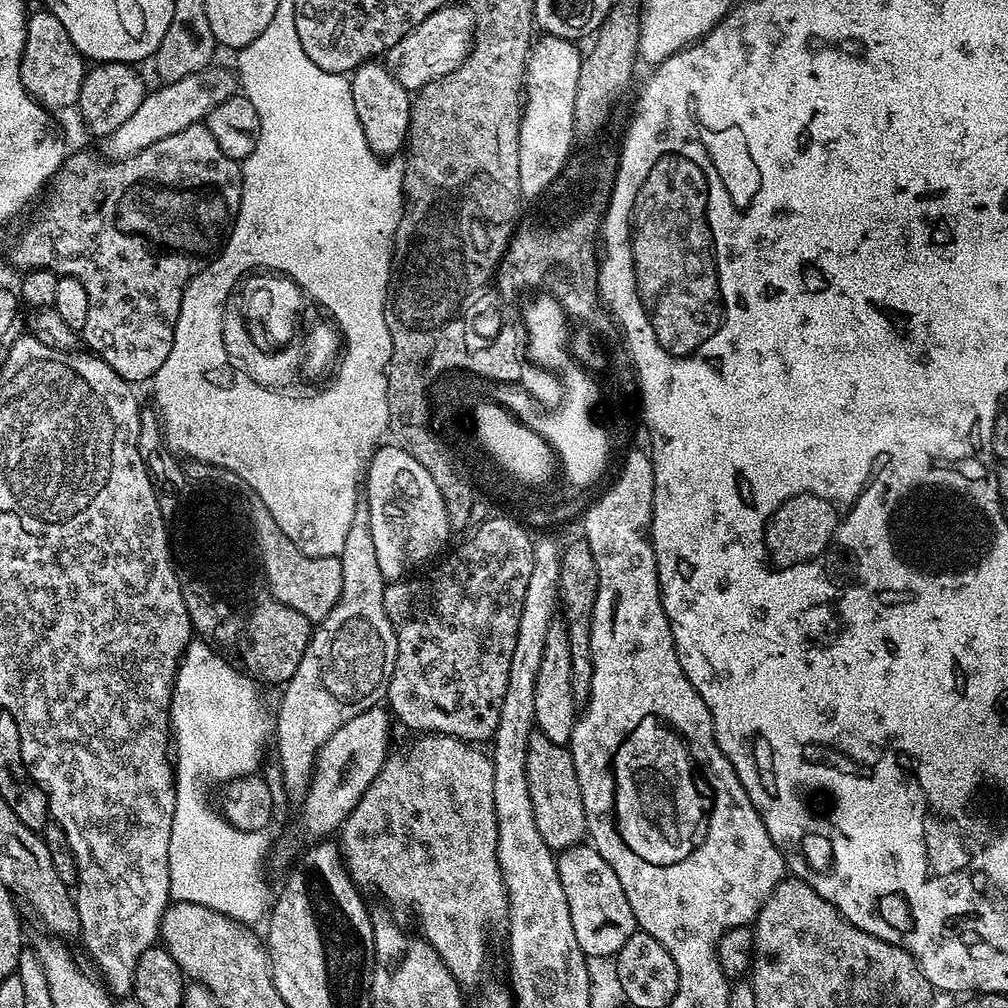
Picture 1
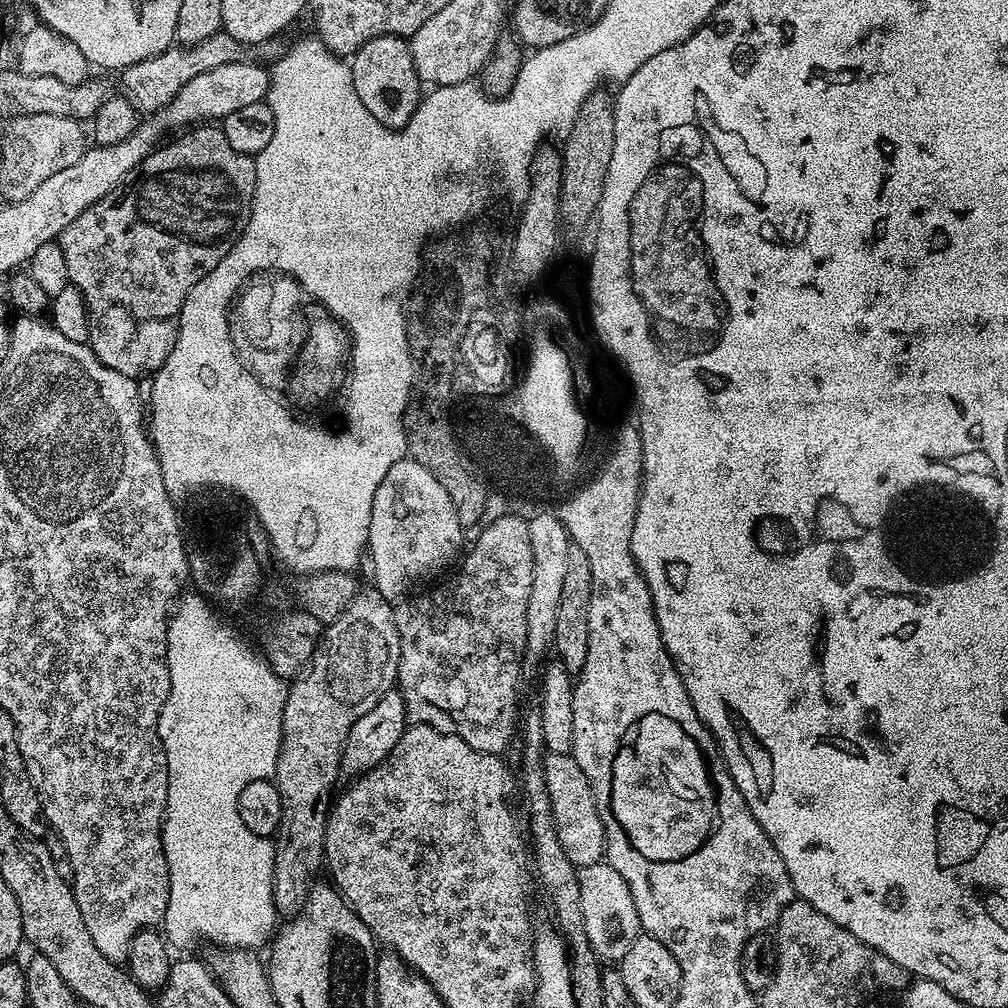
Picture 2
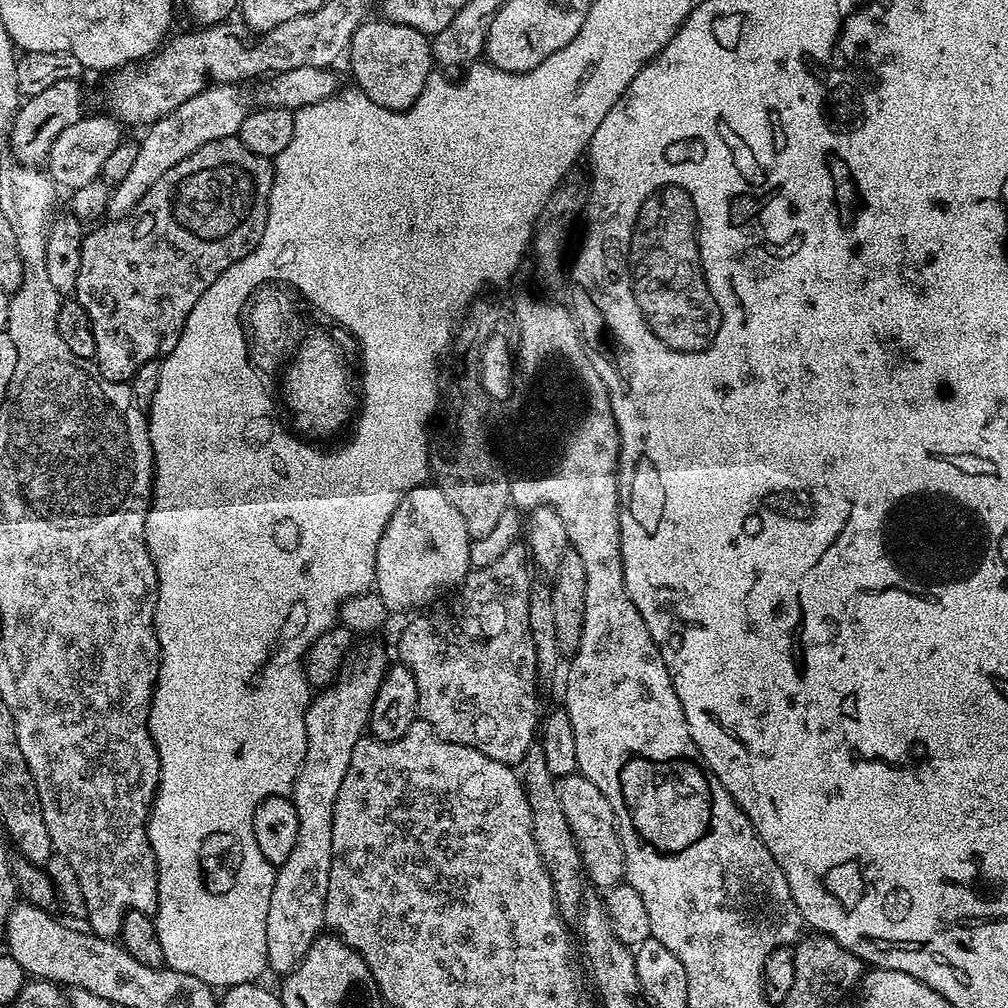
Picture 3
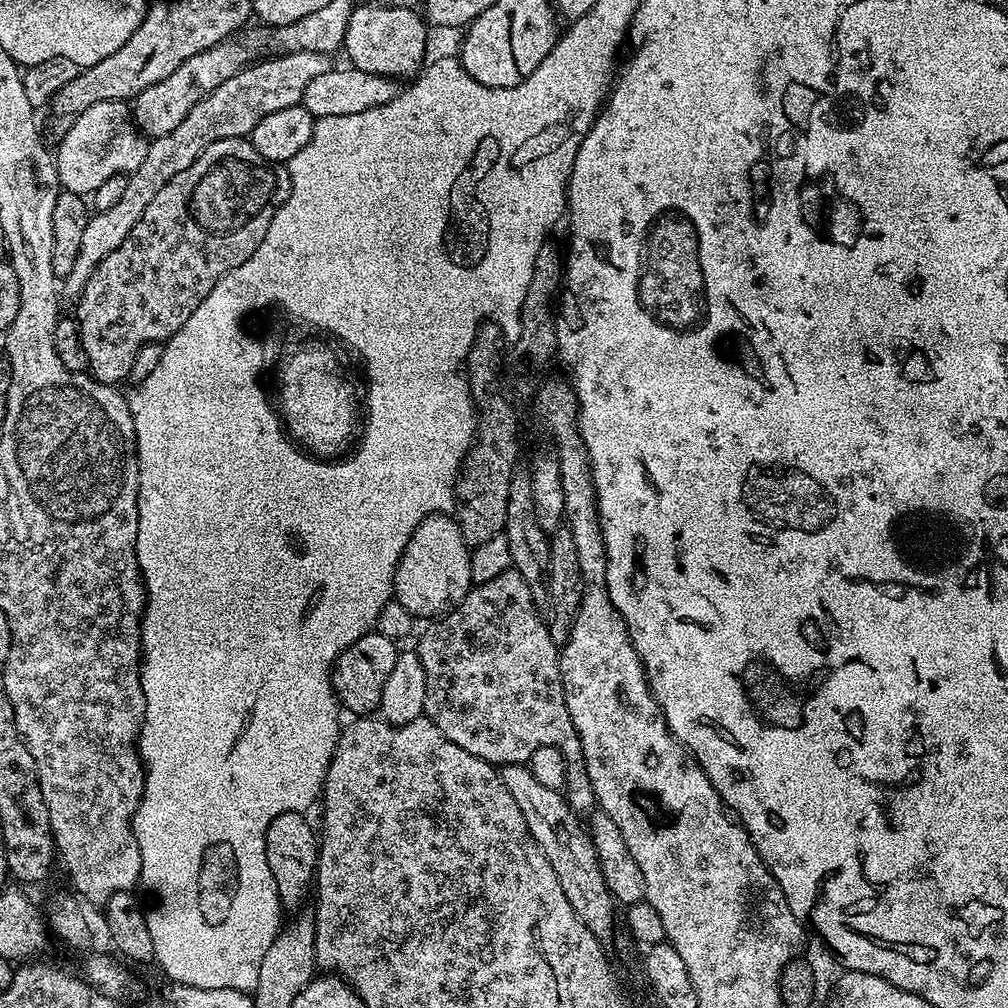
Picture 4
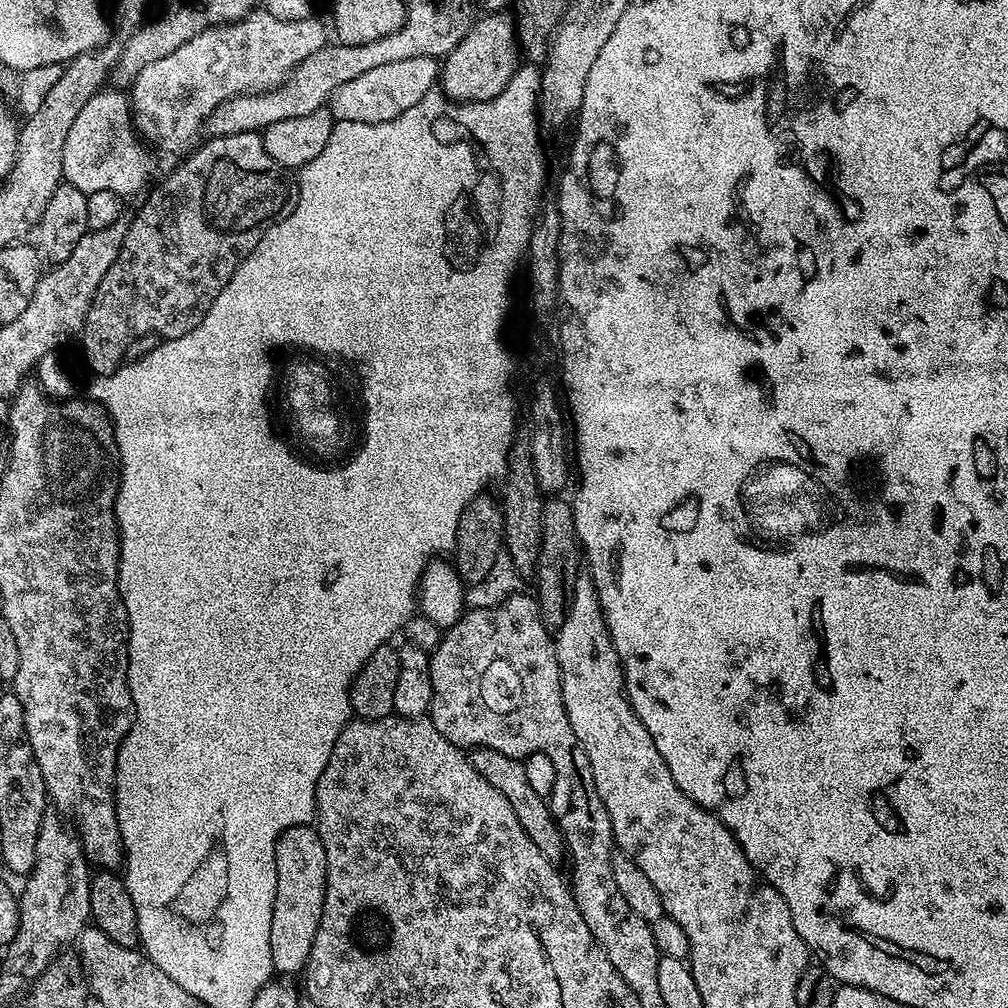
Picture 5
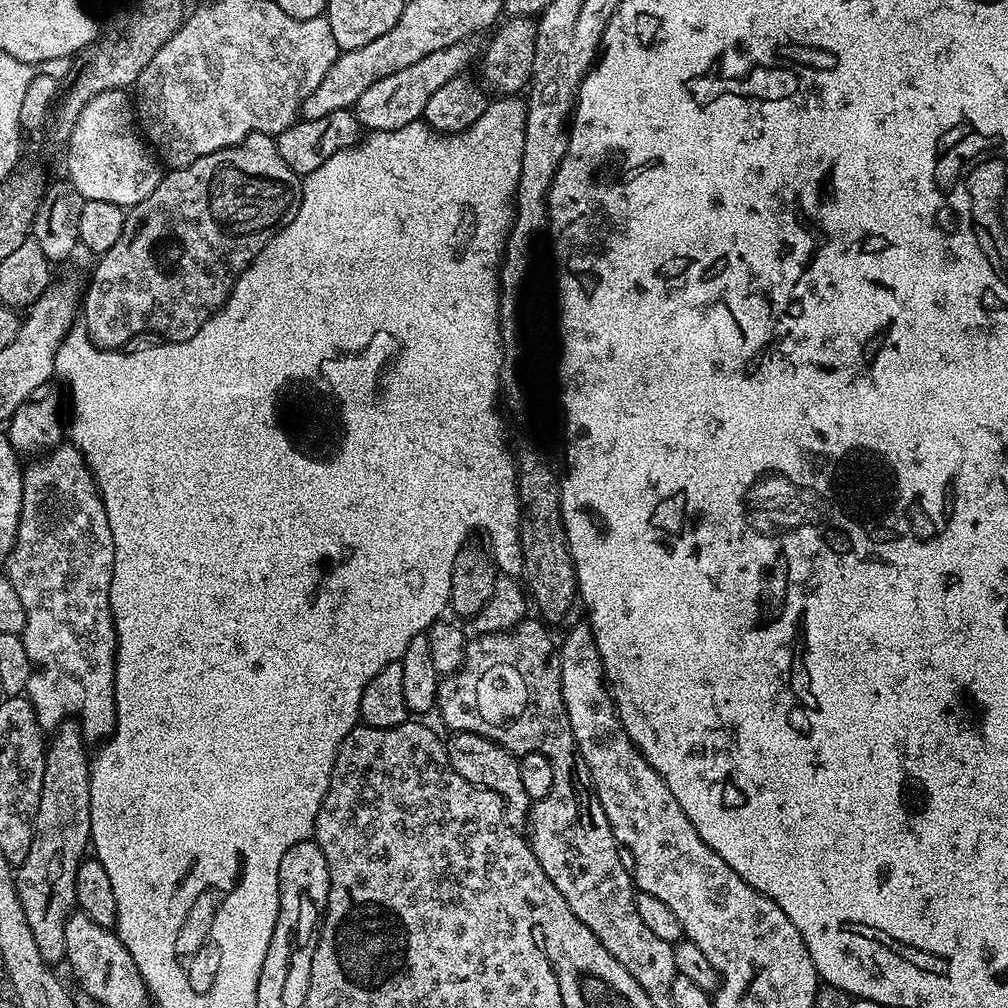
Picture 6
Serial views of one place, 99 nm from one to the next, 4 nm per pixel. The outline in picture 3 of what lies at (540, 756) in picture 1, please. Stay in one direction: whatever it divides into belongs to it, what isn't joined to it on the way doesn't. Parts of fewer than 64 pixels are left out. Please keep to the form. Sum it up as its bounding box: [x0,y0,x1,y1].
[558,774,624,890]

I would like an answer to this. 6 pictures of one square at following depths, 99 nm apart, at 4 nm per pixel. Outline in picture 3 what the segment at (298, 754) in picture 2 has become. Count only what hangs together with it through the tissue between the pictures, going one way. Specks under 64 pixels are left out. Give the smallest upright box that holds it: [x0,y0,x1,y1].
[266,644,390,974]

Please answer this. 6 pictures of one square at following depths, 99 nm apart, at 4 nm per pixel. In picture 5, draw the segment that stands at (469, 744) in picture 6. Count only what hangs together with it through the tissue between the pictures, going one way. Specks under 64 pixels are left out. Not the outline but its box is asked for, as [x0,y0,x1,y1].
[470,748,566,862]

